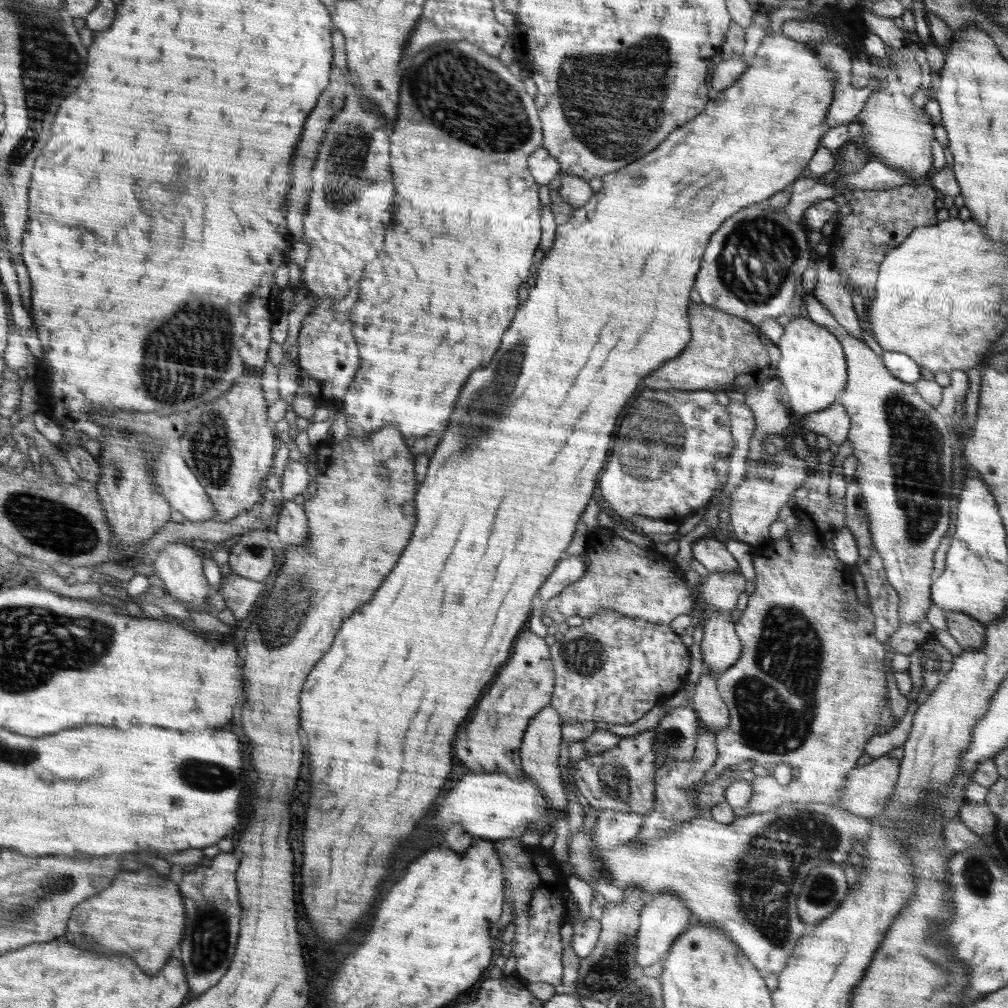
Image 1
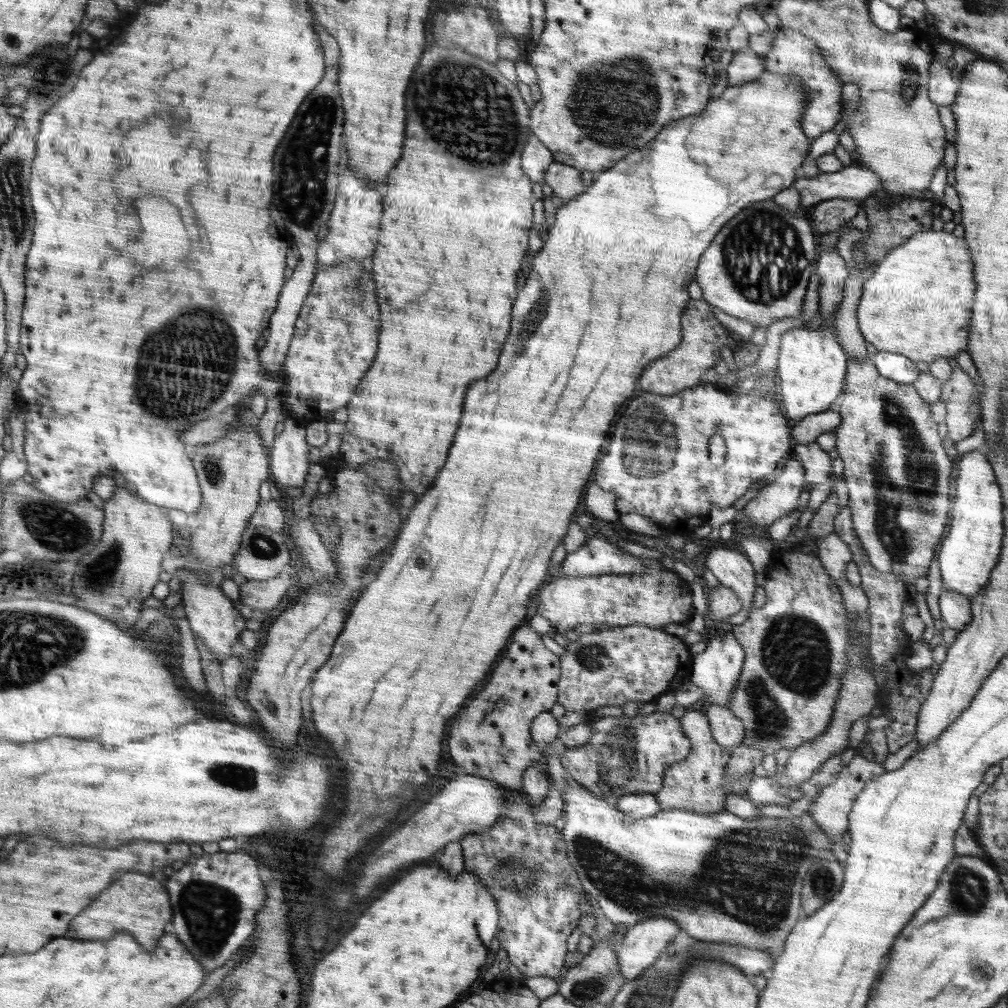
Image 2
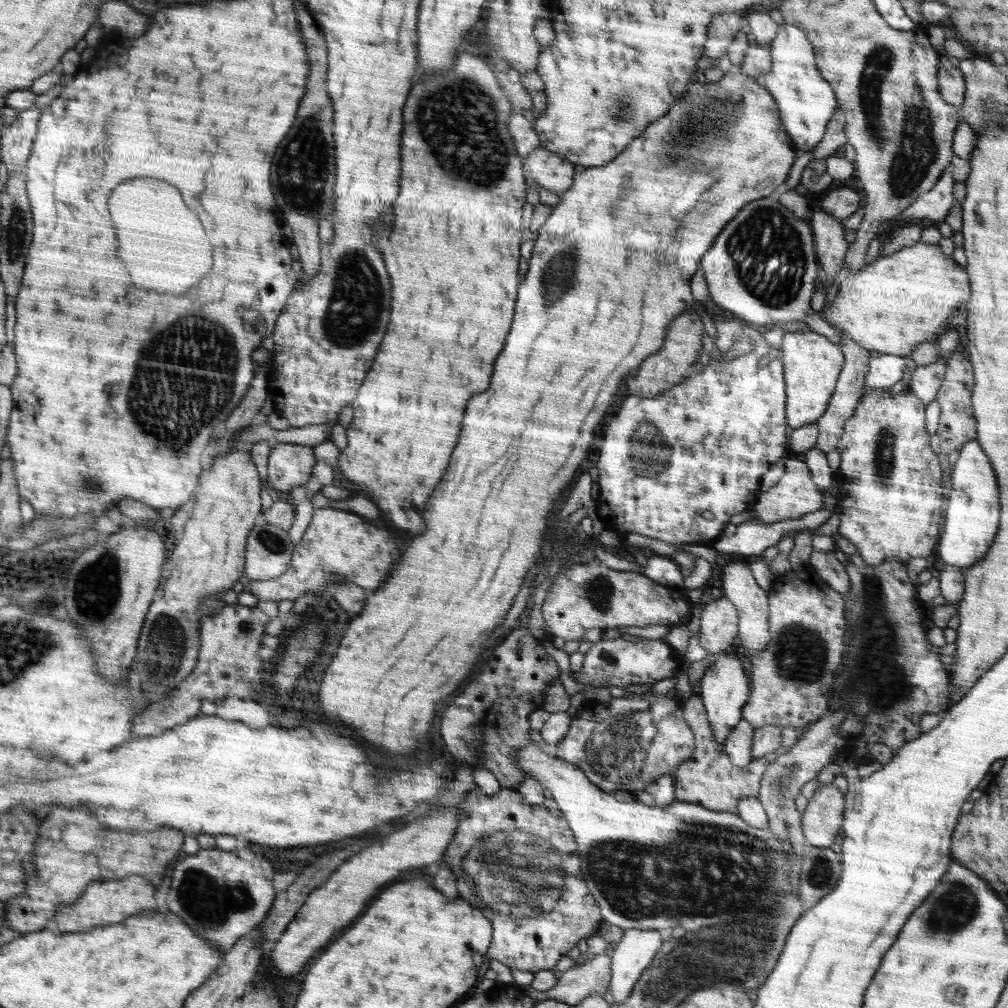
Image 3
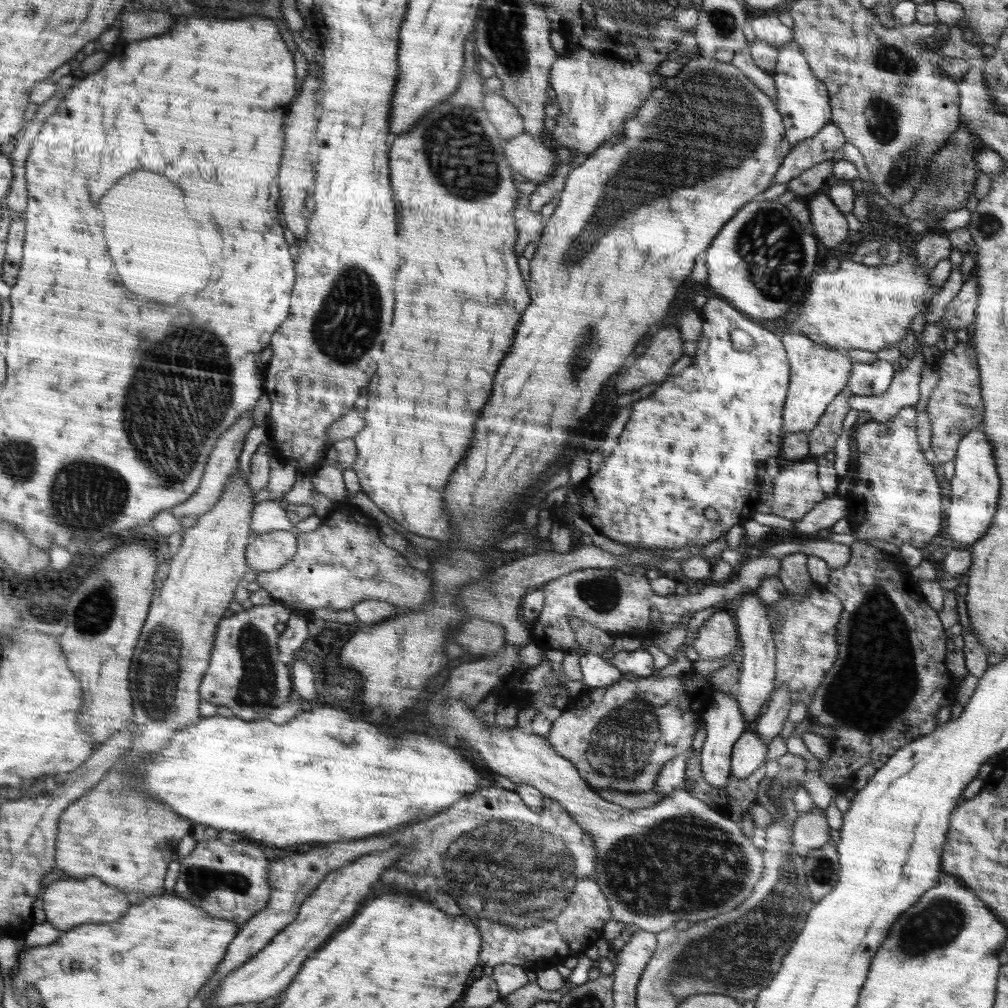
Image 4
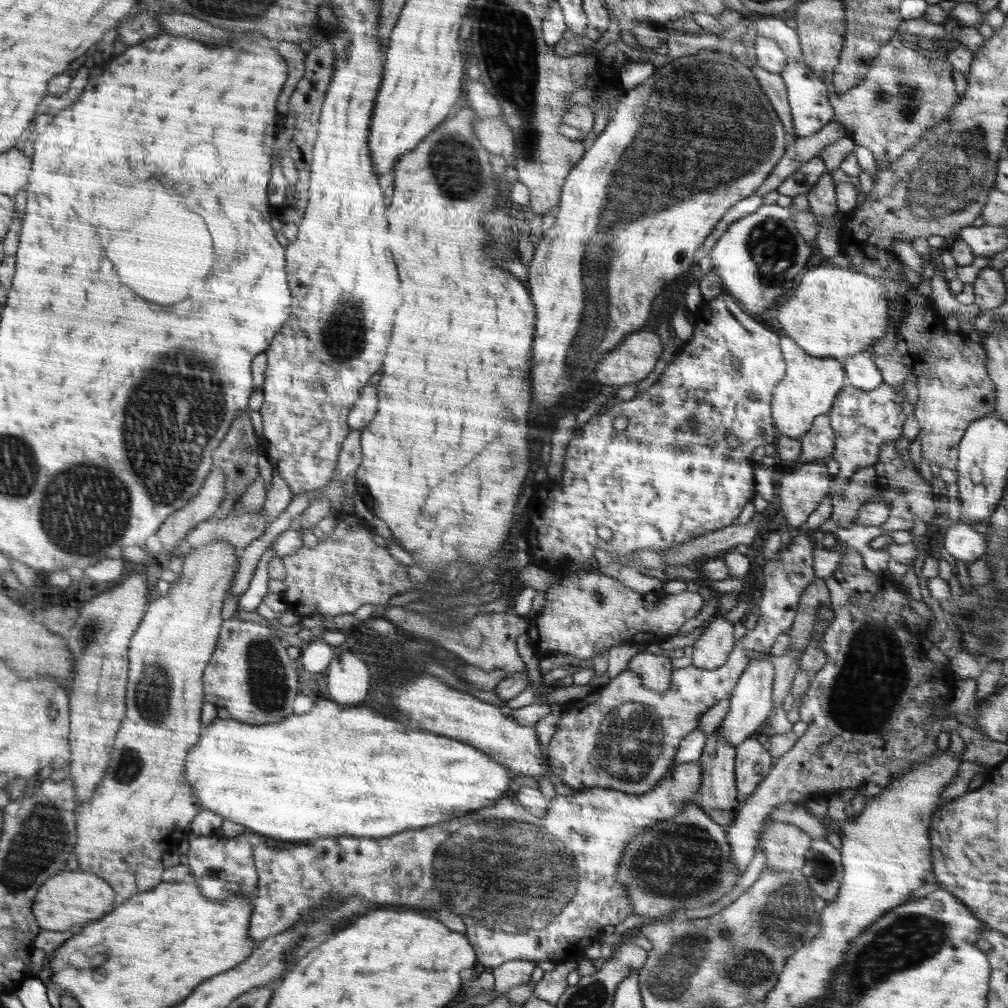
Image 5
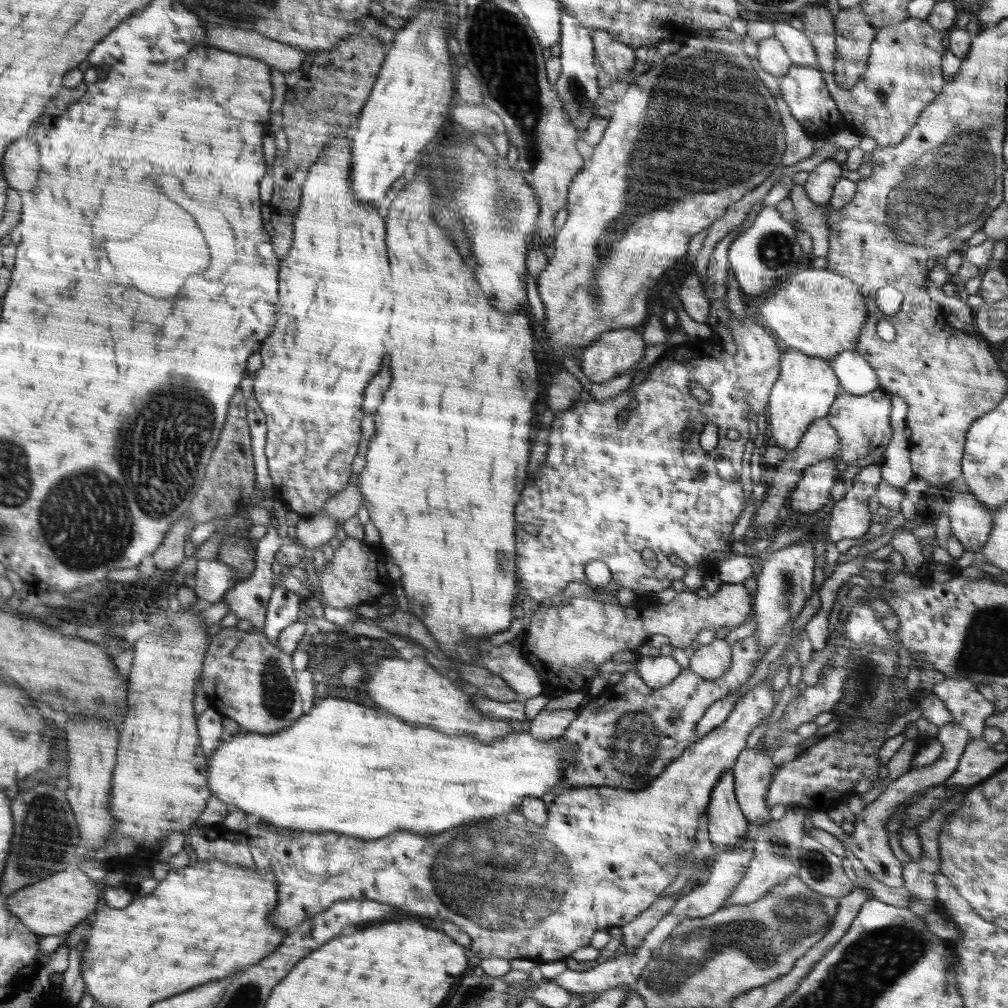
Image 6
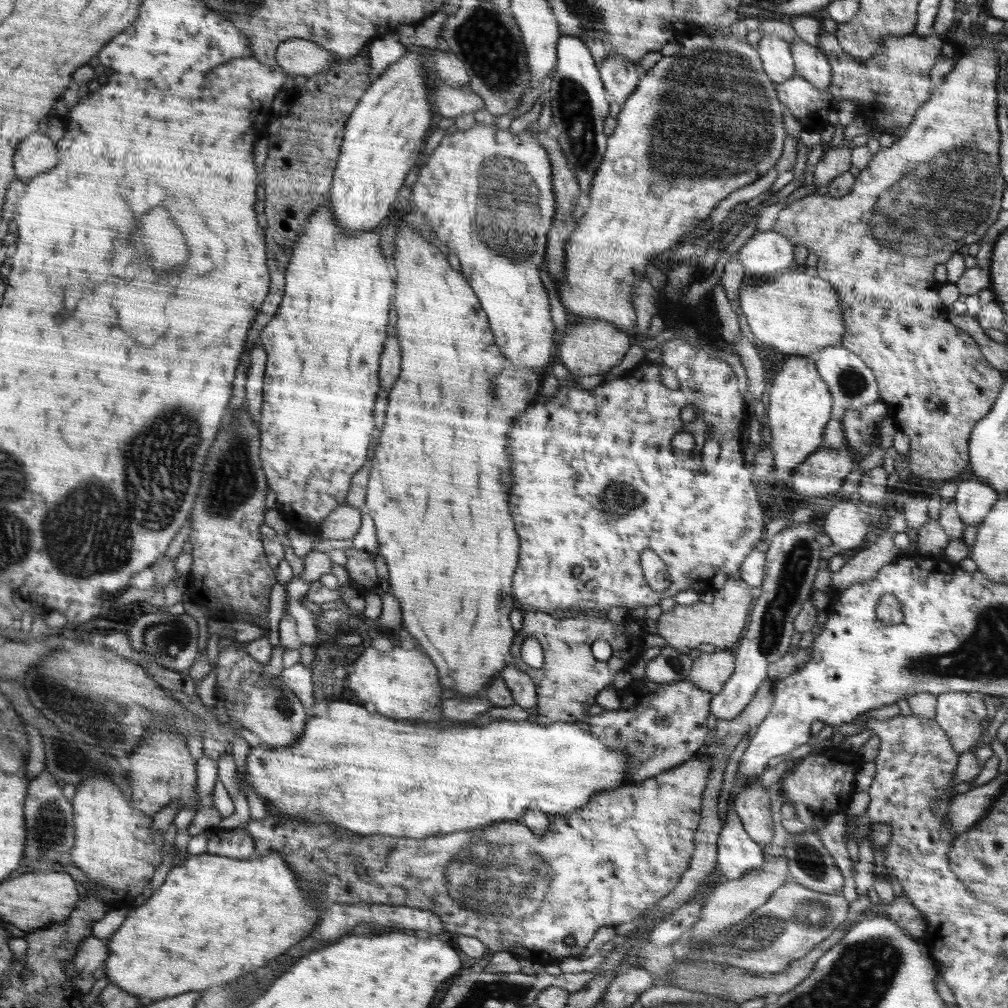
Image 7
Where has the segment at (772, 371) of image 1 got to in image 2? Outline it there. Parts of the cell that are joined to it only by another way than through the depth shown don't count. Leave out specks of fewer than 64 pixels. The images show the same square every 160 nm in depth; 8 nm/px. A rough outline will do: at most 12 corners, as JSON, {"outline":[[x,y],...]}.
{"outline":[[690,300],[682,341],[638,386],[668,396],[702,385],[731,348],[706,301]]}

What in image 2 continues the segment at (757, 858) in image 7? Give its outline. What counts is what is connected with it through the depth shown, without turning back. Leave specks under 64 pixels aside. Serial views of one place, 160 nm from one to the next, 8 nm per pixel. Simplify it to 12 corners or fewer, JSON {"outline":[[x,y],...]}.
{"outline":[[714,634],[693,657],[691,682],[706,704],[729,708],[745,650]]}

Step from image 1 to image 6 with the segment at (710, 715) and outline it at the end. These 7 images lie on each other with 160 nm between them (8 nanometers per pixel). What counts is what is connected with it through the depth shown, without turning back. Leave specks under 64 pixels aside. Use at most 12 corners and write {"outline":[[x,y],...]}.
{"outline":[[744,749],[732,769],[735,797],[758,829],[778,769],[771,753]]}

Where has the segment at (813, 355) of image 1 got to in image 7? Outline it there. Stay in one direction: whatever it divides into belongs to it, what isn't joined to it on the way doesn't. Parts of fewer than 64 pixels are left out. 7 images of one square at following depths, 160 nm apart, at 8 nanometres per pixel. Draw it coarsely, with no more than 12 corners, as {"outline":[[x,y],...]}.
{"outline":[[814,361],[771,376],[765,444],[786,481],[819,449],[832,395]]}

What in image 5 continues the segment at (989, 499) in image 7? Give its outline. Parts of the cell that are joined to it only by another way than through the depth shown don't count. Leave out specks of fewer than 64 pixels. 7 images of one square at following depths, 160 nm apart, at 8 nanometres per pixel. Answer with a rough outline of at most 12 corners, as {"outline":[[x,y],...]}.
{"outline":[[960,522],[948,528],[944,546],[956,560],[985,554],[984,533]]}

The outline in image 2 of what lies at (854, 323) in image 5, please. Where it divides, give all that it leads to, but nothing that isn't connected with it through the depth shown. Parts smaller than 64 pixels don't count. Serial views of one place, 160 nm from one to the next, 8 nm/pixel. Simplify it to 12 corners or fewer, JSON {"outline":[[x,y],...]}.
{"outline":[[916,233],[864,280],[857,323],[914,363],[967,351],[972,258]]}

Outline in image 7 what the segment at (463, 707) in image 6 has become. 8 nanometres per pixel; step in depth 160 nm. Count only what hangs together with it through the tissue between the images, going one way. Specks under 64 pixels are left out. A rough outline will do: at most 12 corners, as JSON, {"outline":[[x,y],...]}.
{"outline":[[370,646],[348,686],[398,720],[440,720],[440,682],[418,650]]}

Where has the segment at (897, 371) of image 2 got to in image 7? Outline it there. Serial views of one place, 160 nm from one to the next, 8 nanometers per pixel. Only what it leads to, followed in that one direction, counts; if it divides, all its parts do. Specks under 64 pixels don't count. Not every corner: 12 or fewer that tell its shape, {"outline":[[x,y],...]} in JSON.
{"outline":[[841,345],[820,351],[816,372],[832,410],[880,401],[870,367]]}

